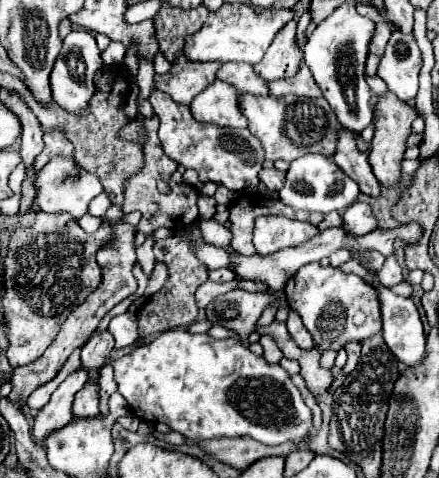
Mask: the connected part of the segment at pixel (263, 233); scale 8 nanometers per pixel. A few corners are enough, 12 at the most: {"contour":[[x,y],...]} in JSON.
{"contour":[[259,217],[253,245],[259,255],[295,247],[317,233],[311,223]]}

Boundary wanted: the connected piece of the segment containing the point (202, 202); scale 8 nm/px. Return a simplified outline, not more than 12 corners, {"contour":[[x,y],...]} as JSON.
{"contour":[[199,197],[199,217],[211,219],[215,215],[215,199]]}

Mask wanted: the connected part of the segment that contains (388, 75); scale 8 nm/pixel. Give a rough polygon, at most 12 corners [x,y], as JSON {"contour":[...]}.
{"contour":[[395,31],[377,75],[401,101],[415,99],[421,49]]}

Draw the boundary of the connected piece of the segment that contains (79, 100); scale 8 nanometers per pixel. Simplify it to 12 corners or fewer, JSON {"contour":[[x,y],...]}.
{"contour":[[73,29],[51,71],[53,99],[87,107],[103,67],[93,33]]}

